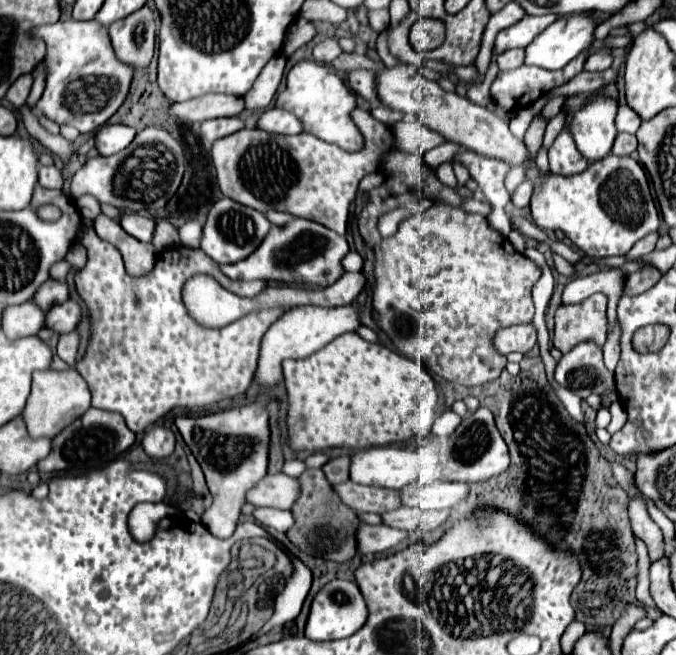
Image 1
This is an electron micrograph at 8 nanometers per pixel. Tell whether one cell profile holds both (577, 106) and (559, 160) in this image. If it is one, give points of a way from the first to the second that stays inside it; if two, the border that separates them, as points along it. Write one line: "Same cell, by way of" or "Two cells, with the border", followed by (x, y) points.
Two cells, with the border (566, 127), (569, 127), (571, 129), (578, 151), (589, 161), (589, 164)

